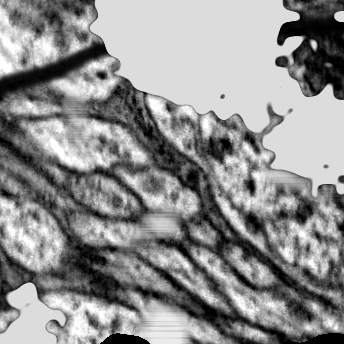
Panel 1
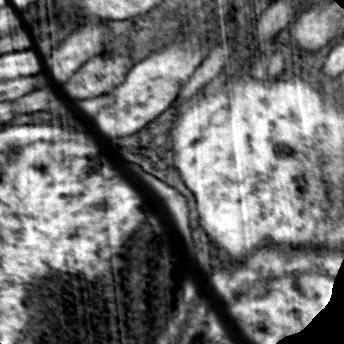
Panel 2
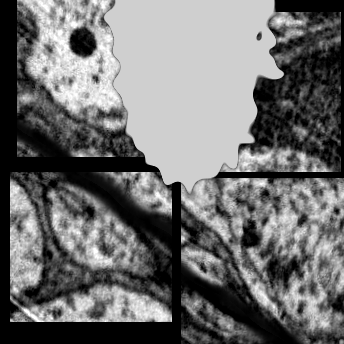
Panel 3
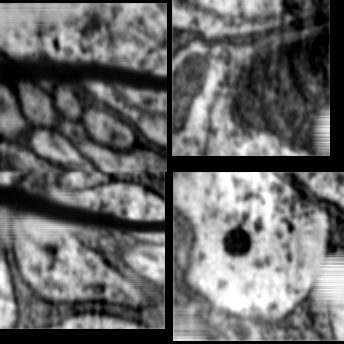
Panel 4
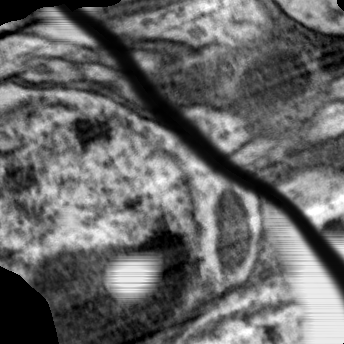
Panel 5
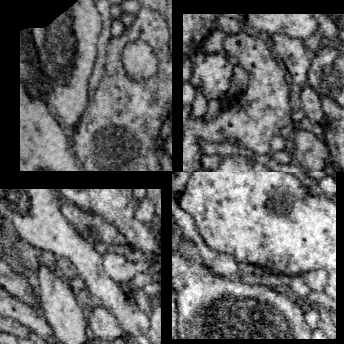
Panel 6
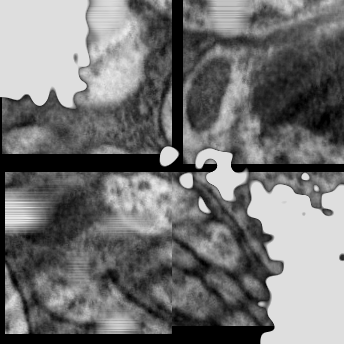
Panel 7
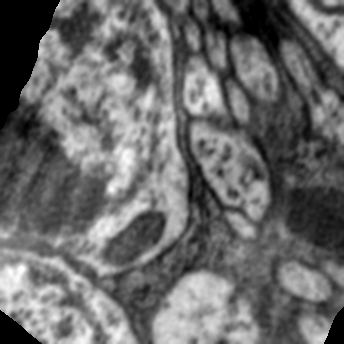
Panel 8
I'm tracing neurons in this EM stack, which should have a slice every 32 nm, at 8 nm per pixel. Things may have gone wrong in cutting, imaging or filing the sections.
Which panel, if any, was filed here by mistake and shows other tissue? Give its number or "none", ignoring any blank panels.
6

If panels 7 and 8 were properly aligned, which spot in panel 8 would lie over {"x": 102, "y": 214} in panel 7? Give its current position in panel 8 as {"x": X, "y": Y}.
{"x": 282, "y": 191}

